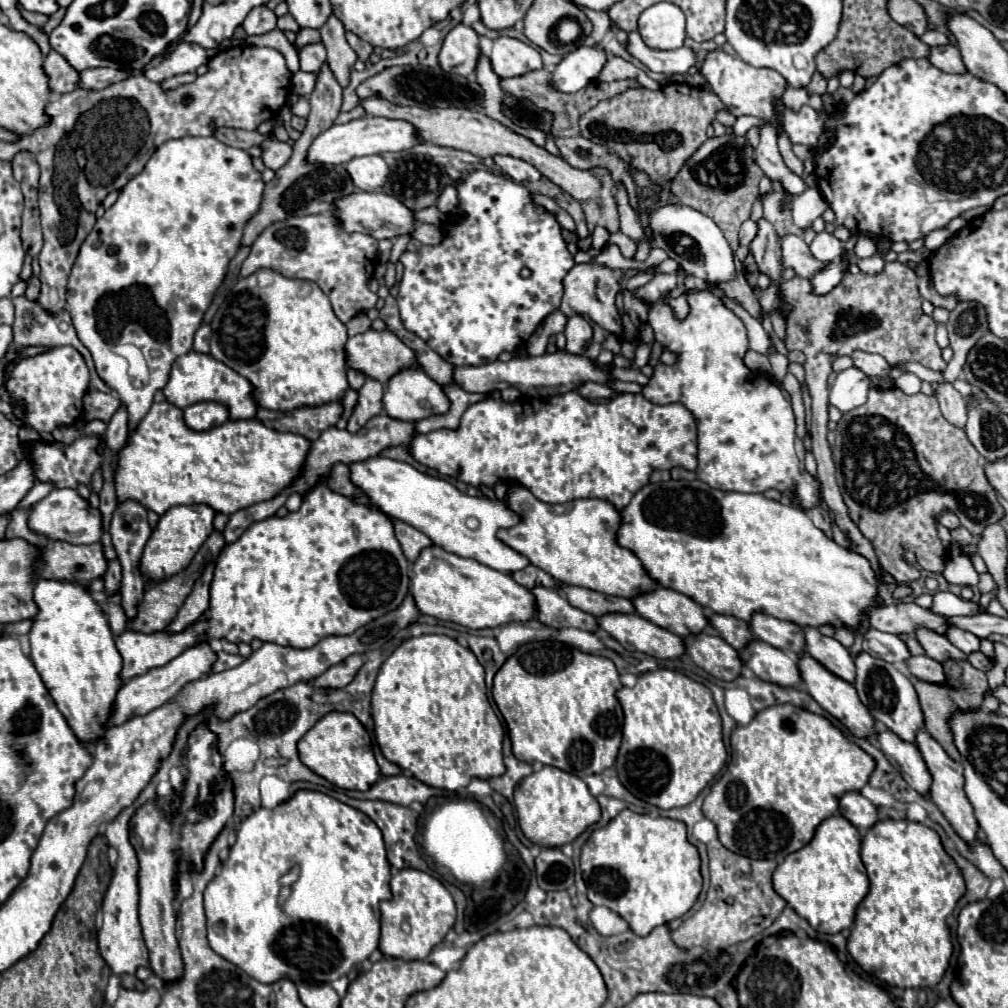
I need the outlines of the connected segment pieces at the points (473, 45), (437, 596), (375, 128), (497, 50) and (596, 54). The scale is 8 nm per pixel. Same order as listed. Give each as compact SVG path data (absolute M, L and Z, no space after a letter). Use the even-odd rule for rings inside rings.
M457 24L443 40L439 64L445 72L469 76L475 70L479 54L481 48L477 32L465 24Z
M437 544L421 550L419 558L413 562L409 592L421 614L433 616L437 620L449 620L471 630L495 628L509 622L525 622L535 616L533 594L519 586L509 574L485 568L485 564L477 564L477 560L451 554Z
M359 118L347 124L331 126L329 130L321 132L307 150L309 164L347 164L355 156L369 156L369 154L383 154L383 152L399 152L405 148L415 146L421 142L415 136L415 128L403 120L387 120L387 118Z
M499 36L497 40L493 40L493 50L489 58L499 78L521 76L531 70L539 70L543 66L541 54L535 48L509 36Z
M579 46L563 56L563 60L551 72L551 88L557 92L577 92L595 80L605 64L605 52L593 46Z

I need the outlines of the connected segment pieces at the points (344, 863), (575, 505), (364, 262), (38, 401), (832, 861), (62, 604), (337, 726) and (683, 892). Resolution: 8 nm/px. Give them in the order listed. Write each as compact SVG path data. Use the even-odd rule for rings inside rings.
M299 790L295 792L287 802L279 804L277 808L273 810L265 810L265 808L259 808L255 810L253 814L249 814L243 824L241 824L241 830L237 832L237 840L235 844L231 846L231 854L229 858L225 860L223 868L221 868L221 874L215 876L207 890L205 890L205 914L207 914L207 932L209 932L209 944L211 948L223 956L225 960L233 962L235 966L239 966L241 970L245 970L249 976L253 976L255 980L263 982L263 984L271 984L271 982L277 982L281 978L289 978L293 982L333 982L345 974L349 974L353 968L359 968L369 956L373 950L377 950L379 946L379 920L381 920L381 912L379 912L379 902L381 900L389 900L391 896L391 890L389 890L389 878L391 878L391 866L387 862L387 856L385 856L385 846L383 846L383 836L381 836L381 830L377 828L377 824L373 820L369 820L369 816L365 816L363 812L331 798L331 796L325 796L321 792L311 792L311 790ZM295 862L301 864L301 876L299 880L295 882L293 886L293 892L285 904L285 912L279 910L277 906L277 892L279 892L279 876L289 870Z
M509 486L507 508L519 516L519 522L513 528L499 530L497 538L515 552L523 554L533 566L551 574L557 582L629 600L657 586L643 570L639 558L631 550L617 546L615 532L619 528L619 512L609 502L587 498L565 504L545 504L527 488Z
M333 214L293 216L265 228L251 244L251 252L241 266L241 276L249 276L259 268L271 268L287 278L315 282L329 298L335 316L349 322L363 310L377 304L377 294L367 288L375 268L377 240L367 234L347 234L335 222Z
M59 346L21 360L7 382L7 392L13 400L21 400L27 406L27 424L39 432L51 432L57 426L69 426L82 418L82 398L87 390L89 370L83 356L73 346Z
M837 814L819 824L813 840L789 854L773 872L775 892L803 916L817 932L837 934L851 928L857 906L869 894L869 878L861 860L861 834L845 816Z
M37 578L33 600L39 612L33 616L33 628L29 632L31 660L77 738L87 746L95 746L121 686L121 654L115 648L115 634L85 582Z
M329 712L323 716L297 744L299 760L313 770L317 776L325 778L333 786L345 790L365 790L379 780L379 766L373 756L371 738L361 722L349 712Z
M623 810L619 812L613 820L609 820L607 826L595 830L589 840L585 842L583 850L581 850L581 872L583 872L583 880L587 884L587 898L595 904L595 906L607 906L609 910L617 912L623 920L627 920L627 924L631 926L631 930L637 934L637 936L647 936L653 928L661 926L661 924L667 924L675 918L681 918L683 914L687 914L691 910L691 906L697 902L699 898L699 892L701 892L701 886L703 886L703 878L701 878L701 860L699 860L699 852L697 848L687 840L687 826L681 824L679 820L673 820L673 818L651 818L647 814L637 814L637 812L631 812L631 810Z

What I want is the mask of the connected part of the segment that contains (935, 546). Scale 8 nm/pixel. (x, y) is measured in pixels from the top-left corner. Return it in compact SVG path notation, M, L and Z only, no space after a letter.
M871 388L867 402L849 414L843 414L837 422L833 460L837 466L837 484L853 522L859 526L863 536L871 540L881 568L897 582L901 552L907 548L915 552L923 570L943 572L945 550L937 538L937 524L945 510L955 512L973 536L979 536L987 524L999 522L1003 516L997 492L985 476L987 460L973 448L963 428L955 428L943 418L935 396L925 396L921 392L907 396L899 388Z

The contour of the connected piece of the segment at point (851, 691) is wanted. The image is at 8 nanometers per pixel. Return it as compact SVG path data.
M799 654L797 658L797 666L799 666L799 672L801 672L801 680L805 684L805 690L815 698L815 702L827 710L831 716L835 716L839 722L843 722L855 736L871 736L875 734L875 726L873 726L873 718L869 714L869 710L861 704L855 688L847 682L847 680L841 680L839 676L833 676L833 672L829 672L821 662L813 660L811 656L807 654Z

